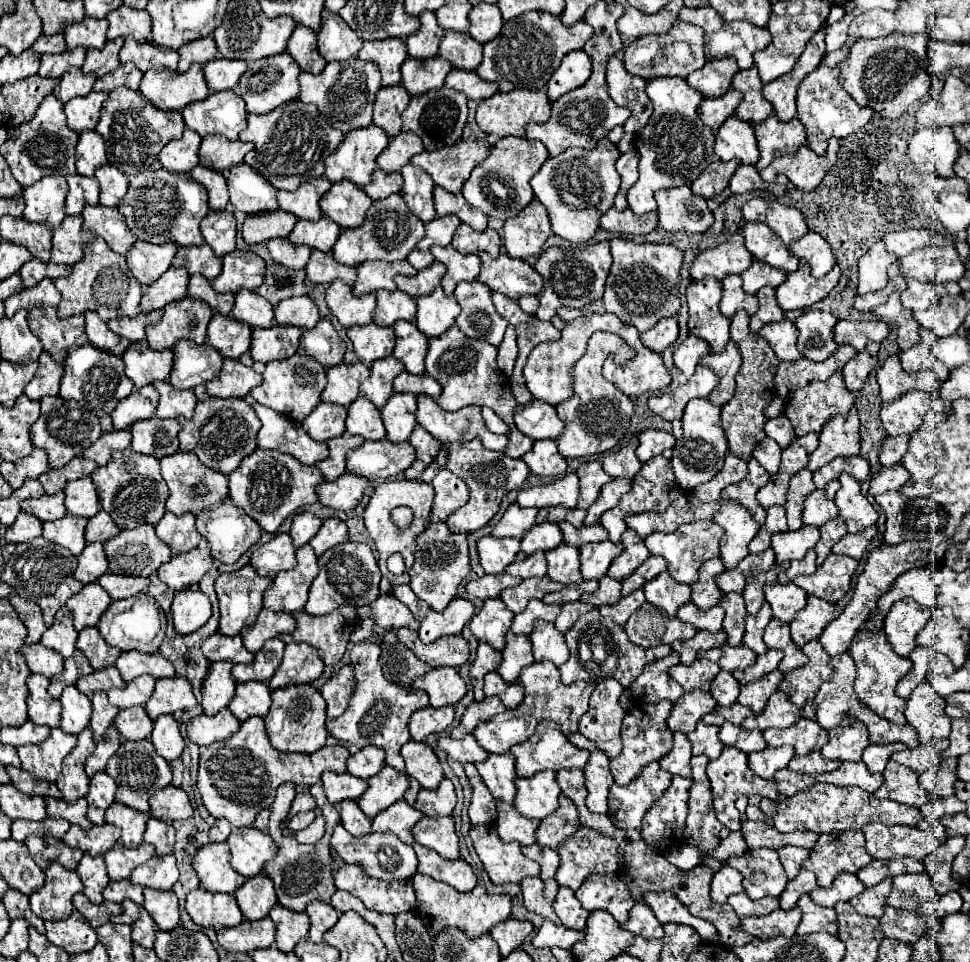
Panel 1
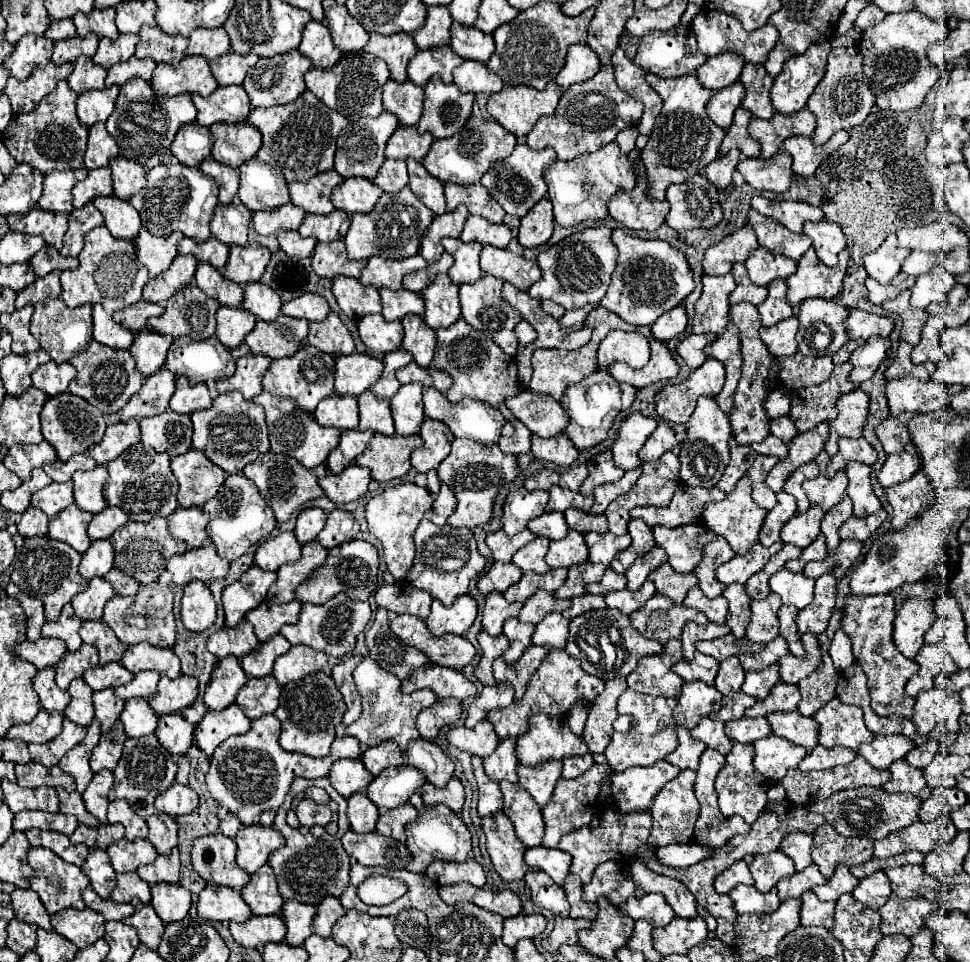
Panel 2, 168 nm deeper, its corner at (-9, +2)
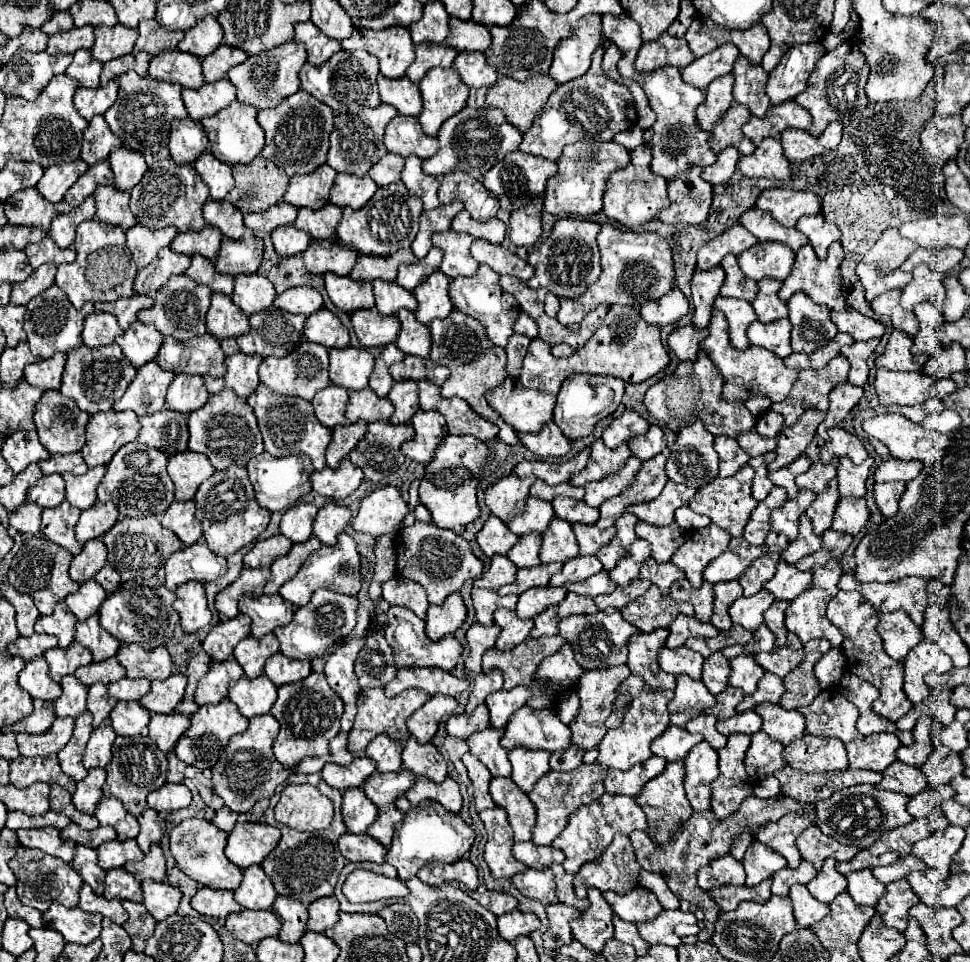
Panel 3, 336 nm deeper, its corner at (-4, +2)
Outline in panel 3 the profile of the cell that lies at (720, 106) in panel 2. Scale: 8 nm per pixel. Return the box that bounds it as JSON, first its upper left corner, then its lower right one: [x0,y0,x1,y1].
[696,73,734,131]

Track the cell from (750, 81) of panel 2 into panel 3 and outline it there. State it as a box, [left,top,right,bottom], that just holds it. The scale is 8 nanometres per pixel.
[734,57,770,117]

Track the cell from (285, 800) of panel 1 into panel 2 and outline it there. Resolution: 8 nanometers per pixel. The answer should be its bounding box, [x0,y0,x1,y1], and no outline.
[269,777,351,905]

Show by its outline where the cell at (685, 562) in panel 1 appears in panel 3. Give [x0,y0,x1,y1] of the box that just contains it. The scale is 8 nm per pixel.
[636,523,686,563]

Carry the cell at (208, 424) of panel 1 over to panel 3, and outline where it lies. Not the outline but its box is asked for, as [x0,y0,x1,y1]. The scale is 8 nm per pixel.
[188,389,264,471]

